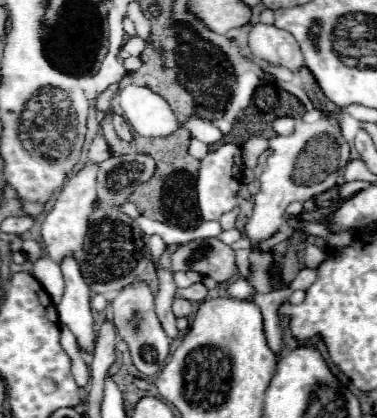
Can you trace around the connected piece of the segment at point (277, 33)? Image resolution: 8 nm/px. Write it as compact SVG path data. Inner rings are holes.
M256 24L250 32L248 46L254 58L268 60L270 64L276 66L298 70L304 64L304 56L296 38L290 32L280 30L276 26Z

